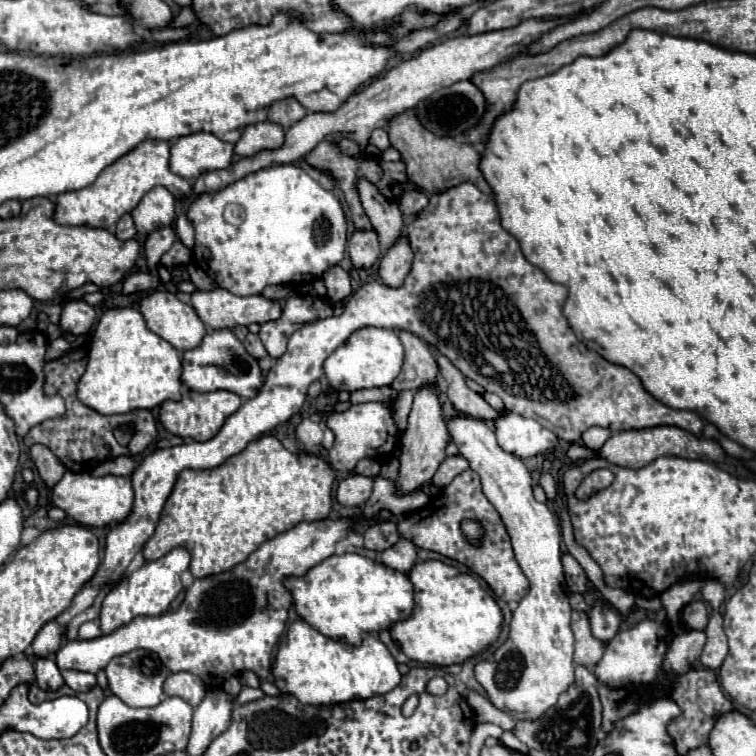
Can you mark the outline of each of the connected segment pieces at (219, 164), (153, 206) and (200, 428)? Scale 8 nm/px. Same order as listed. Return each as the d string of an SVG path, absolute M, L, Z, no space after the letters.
M197 132L179 138L171 146L171 172L195 180L205 172L229 168L233 162L233 144L219 140L215 134Z
M157 186L143 196L131 216L139 234L151 234L153 230L169 226L173 222L175 198L163 186Z
M187 390L183 394L183 398L179 402L173 400L165 400L159 408L159 422L165 430L169 430L175 436L181 438L191 438L197 442L205 442L209 438L213 438L219 428L223 426L223 422L237 412L237 408L241 406L241 398L233 392L225 392L225 390L217 390L217 392L195 392L195 390Z

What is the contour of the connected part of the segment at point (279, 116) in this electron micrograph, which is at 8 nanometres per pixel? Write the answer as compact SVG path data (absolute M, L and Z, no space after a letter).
M287 98L287 100L275 102L269 108L269 122L279 124L283 130L287 130L289 126L293 126L293 122L299 122L305 114L307 110L295 98Z

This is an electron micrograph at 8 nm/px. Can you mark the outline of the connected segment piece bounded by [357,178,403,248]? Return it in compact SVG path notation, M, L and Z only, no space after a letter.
M361 178L357 182L357 190L361 196L361 204L365 214L369 216L373 228L379 234L379 242L383 248L389 248L403 232L403 216L395 202L387 200L369 180Z

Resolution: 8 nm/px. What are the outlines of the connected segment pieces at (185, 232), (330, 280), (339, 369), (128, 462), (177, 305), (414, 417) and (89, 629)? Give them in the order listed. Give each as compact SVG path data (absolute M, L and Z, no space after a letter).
M185 214L177 216L177 228L175 228L175 230L177 230L179 240L181 240L185 246L193 248L193 226L191 226L191 222L187 220Z
M333 266L323 274L327 286L327 298L331 302L343 302L351 294L351 276L341 266Z
M361 328L325 360L325 376L337 390L355 392L361 388L389 386L403 366L403 346L399 334L385 328Z
M113 458L109 462L99 464L91 474L93 476L107 476L107 474L113 474L113 476L131 476L137 466L139 466L139 462L135 458Z
M171 292L149 294L139 302L139 310L147 320L147 328L179 352L197 348L207 334L193 306L179 302Z
M425 386L415 394L413 408L409 414L409 426L401 436L401 446L403 446L399 452L401 466L399 466L399 478L395 480L395 488L397 488L399 496L411 494L431 482L433 474L437 472L439 464L445 458L447 440L449 440L449 432L445 426L445 418L441 416L437 390L433 386Z
M85 622L81 628L79 628L79 638L81 640L93 640L93 638L99 638L103 632L101 632L101 628L99 628L99 624L97 622Z

